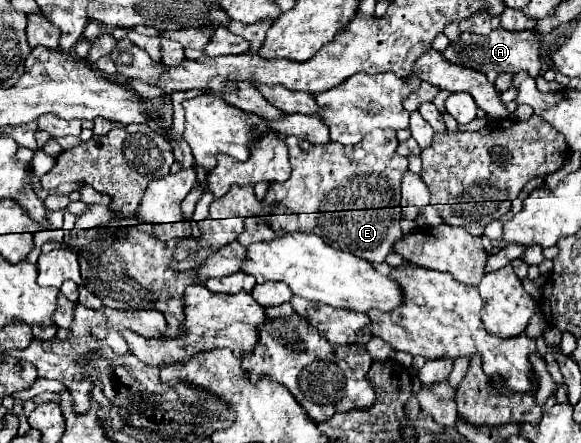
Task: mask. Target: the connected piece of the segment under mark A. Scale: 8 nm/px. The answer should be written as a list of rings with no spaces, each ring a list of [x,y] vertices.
[[[498,27],[490,31],[488,35],[476,35],[476,33],[460,33],[458,41],[448,43],[448,47],[442,51],[442,57],[450,63],[478,69],[490,77],[490,81],[496,81],[500,73],[520,73],[526,71],[532,79],[538,77],[542,67],[540,57],[540,41],[534,31],[508,31],[504,27]]]

